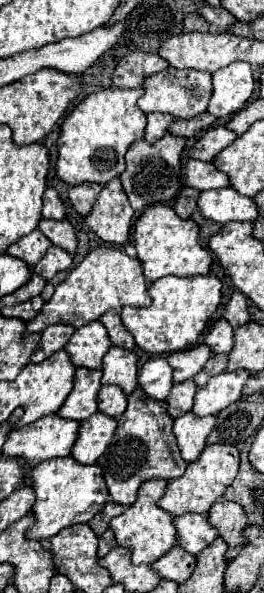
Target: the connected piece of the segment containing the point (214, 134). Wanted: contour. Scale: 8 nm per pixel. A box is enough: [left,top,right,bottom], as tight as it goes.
[190,123,238,161]

